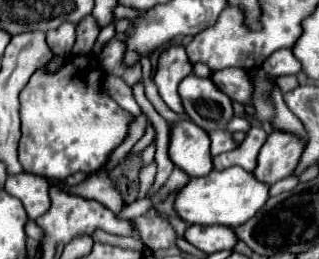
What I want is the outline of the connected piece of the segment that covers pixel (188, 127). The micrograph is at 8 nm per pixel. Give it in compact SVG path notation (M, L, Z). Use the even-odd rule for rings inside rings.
M191 121L173 123L169 157L175 167L183 169L189 177L205 177L213 171L209 135Z

